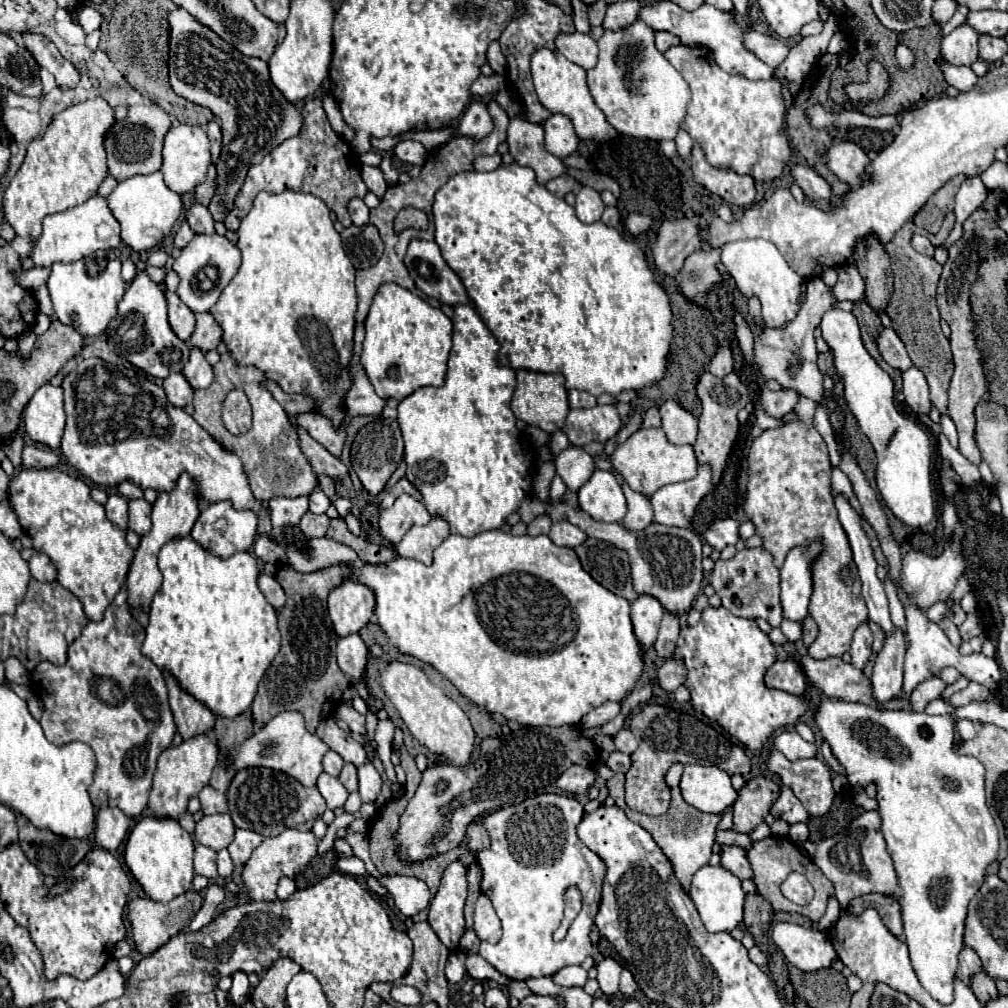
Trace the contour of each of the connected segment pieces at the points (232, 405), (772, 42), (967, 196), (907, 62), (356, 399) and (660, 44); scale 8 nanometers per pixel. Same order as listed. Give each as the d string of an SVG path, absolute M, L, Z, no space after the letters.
M233 389L223 401L223 423L235 435L251 429L251 405L243 391Z
M747 31L745 45L769 67L781 65L785 61L785 57L789 55L789 47L781 39L775 39L771 35L763 35L757 31Z
M979 177L965 179L965 183L961 185L961 189L957 193L957 199L955 199L955 217L957 217L955 227L939 247L949 249L963 235L965 219L985 201L985 197L987 197L987 189L985 189L985 185L983 185L983 181Z
M899 45L899 47L897 47L897 51L895 51L895 55L897 55L897 63L899 63L899 67L901 67L901 69L909 69L909 67L913 65L913 61L915 61L913 51L911 51L911 49L907 49L905 45Z
M359 323L355 327L355 355L351 361L351 373L353 373L353 387L347 393L347 413L353 415L381 415L383 407L385 407L385 399L381 399L375 391L373 385L369 383L361 363L359 363L359 353L361 353L361 345L365 339L365 329L363 323Z
M657 33L657 37L655 37L655 45L657 45L657 49L661 51L661 53L665 53L669 47L673 47L673 45L681 45L681 41L679 41L679 37L675 37L673 33Z

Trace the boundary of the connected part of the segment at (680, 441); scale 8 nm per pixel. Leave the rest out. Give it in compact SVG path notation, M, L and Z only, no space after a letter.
M665 401L661 407L661 429L665 431L667 435L667 441L673 443L673 445L693 445L695 439L697 439L697 433L699 433L699 427L697 427L697 419L685 411L679 403L675 401Z

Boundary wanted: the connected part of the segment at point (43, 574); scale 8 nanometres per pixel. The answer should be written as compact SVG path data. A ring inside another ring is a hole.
M33 553L27 563L29 563L29 571L33 579L37 581L55 581L57 579L57 569L45 553Z

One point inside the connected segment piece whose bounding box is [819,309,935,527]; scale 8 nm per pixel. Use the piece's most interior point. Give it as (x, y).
(902, 448)

